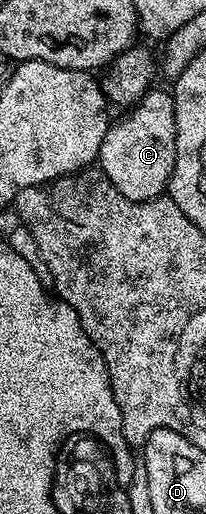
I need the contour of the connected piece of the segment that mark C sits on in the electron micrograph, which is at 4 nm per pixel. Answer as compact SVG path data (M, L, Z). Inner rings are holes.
M154 87L121 121L110 123L99 157L100 171L128 200L156 200L169 187L175 166L175 106L172 91Z

